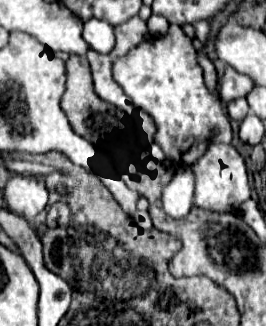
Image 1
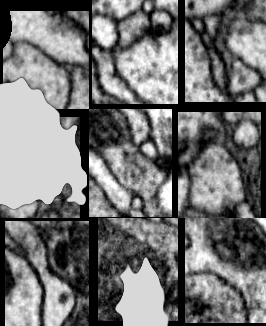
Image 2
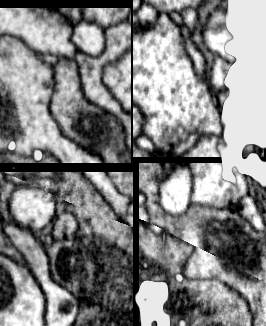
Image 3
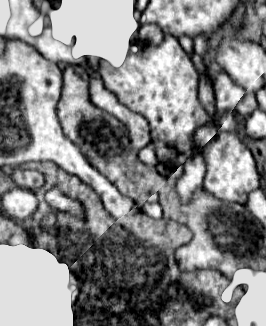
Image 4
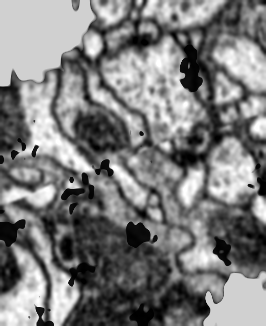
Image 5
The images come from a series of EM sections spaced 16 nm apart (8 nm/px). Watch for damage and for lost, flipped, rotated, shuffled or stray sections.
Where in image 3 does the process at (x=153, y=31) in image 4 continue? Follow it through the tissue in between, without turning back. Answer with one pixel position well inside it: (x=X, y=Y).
(x=148, y=14)

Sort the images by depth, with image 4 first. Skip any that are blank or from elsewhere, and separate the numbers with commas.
4, 5, 2, 1, 3

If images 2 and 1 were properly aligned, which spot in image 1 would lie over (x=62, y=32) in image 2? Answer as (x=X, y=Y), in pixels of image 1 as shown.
(x=59, y=21)

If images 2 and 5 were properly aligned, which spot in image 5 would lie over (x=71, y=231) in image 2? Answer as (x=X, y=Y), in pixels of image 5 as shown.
(x=77, y=224)

